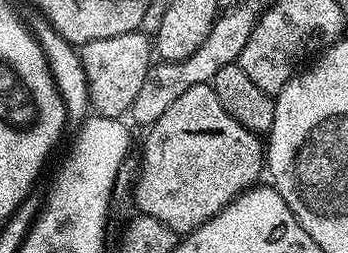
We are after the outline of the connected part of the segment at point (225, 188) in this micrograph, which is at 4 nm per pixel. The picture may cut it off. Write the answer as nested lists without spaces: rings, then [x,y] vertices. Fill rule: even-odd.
[[[212,84],[183,91],[146,133],[133,197],[144,216],[159,219],[178,235],[192,233],[240,193],[254,188],[267,165],[262,138],[223,111]]]

